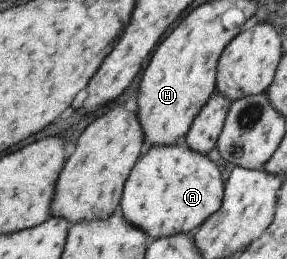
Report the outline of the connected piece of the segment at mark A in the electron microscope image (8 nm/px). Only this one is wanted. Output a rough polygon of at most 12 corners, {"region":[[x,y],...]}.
{"region":[[150,146],[122,219],[149,241],[192,233],[221,206],[206,155]]}

